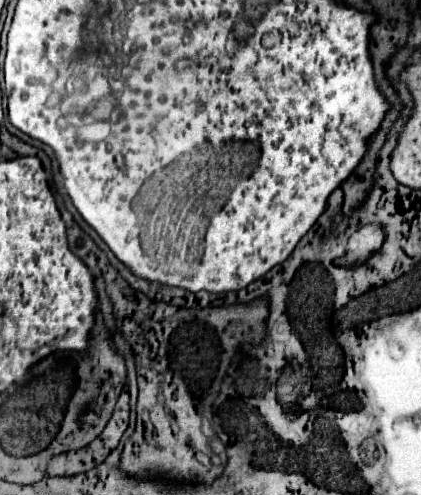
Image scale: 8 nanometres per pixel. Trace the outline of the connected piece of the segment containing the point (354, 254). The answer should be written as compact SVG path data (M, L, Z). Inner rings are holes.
M368 223L364 227L360 227L348 241L346 245L346 253L342 257L338 257L334 263L338 267L358 267L362 263L366 263L374 253L378 253L382 249L386 235L380 223Z

